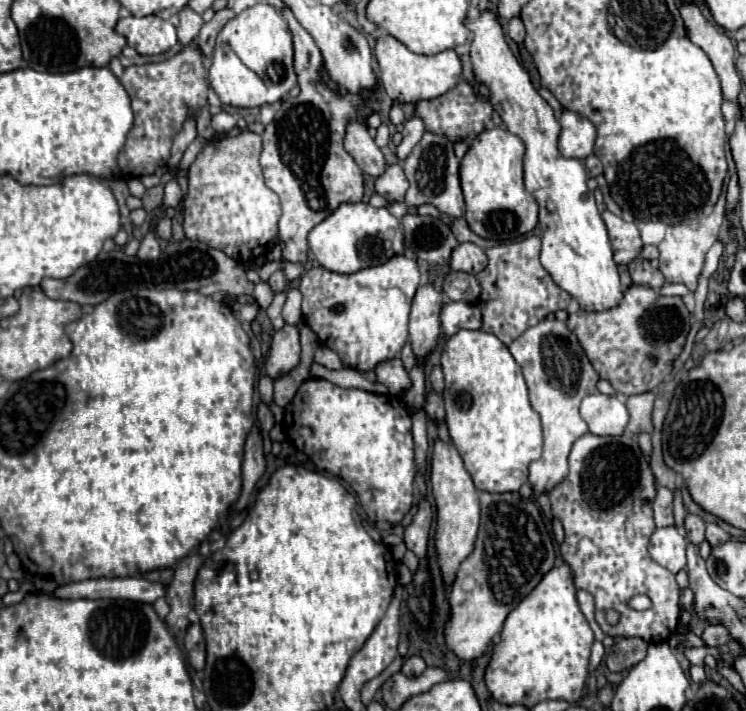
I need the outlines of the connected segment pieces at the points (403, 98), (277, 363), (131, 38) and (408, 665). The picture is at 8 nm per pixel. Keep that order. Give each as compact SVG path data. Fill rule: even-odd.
M382 35L376 39L374 55L380 65L380 81L386 89L386 93L400 103L416 103L422 99L436 99L450 91L460 75L462 75L462 63L456 51L442 51L438 55L418 55L412 53L406 45L402 45L392 35Z
M284 325L272 337L270 355L266 361L266 373L270 379L278 379L282 375L288 375L298 365L300 365L298 329L292 325Z
M122 5L116 31L124 35L128 45L134 47L140 55L158 55L176 45L176 27L170 21L164 21L156 15L132 17L130 11Z
M408 657L402 665L402 673L406 677L420 677L426 671L426 663L422 657Z

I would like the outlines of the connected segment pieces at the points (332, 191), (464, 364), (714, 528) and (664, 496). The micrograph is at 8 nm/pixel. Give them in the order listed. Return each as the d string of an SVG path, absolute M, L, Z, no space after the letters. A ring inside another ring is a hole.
M290 9L282 13L294 35L294 67L300 95L282 103L276 117L262 133L260 165L266 185L282 201L280 245L282 257L292 263L308 261L308 233L330 217L342 203L358 203L364 197L364 177L354 159L344 151L344 135L356 113L366 105L366 93L350 93L324 83L324 59L310 33L294 19Z
M468 329L446 339L440 361L446 379L446 425L476 489L518 491L528 481L528 465L542 453L540 415L530 405L520 365L496 335Z
M708 523L708 527L706 527L706 539L708 539L708 543L710 543L712 547L716 547L716 545L728 541L730 535L728 535L720 525L716 525L716 523Z
M658 487L658 495L654 499L654 521L656 521L656 527L674 525L672 491L668 487Z

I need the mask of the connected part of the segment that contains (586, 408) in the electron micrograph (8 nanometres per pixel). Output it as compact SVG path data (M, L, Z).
M594 393L584 397L580 415L594 435L622 435L628 423L626 405L616 395Z

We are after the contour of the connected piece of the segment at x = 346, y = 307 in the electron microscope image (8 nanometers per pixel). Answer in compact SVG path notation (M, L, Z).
M396 255L384 265L368 267L352 275L312 267L300 279L304 321L324 347L340 355L344 367L374 371L376 365L398 357L408 341L408 315L418 285L420 269L416 259L408 255Z

